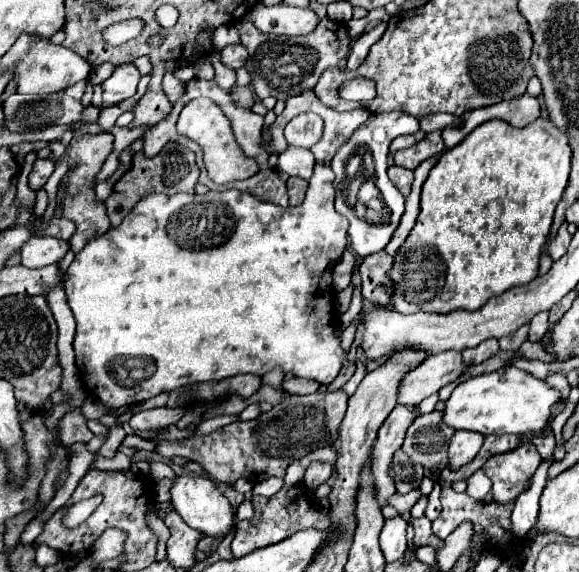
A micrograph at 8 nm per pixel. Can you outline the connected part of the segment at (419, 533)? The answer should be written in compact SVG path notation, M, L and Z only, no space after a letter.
M418 518L418 520L414 520L412 526L414 526L414 532L416 532L416 536L414 536L414 544L428 544L428 546L434 546L436 550L444 546L444 542L432 534L432 530L430 530L430 522L428 522L426 518Z

